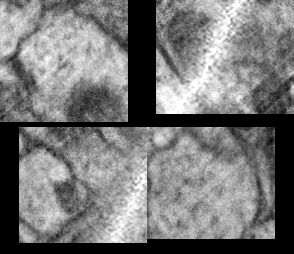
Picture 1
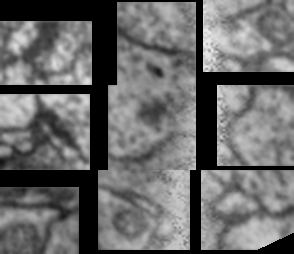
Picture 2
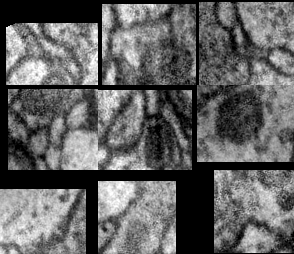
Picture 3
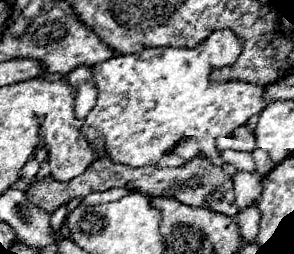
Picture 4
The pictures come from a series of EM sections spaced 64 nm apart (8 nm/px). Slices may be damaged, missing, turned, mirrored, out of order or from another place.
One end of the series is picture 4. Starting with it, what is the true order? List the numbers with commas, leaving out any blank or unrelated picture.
4, 2, 3, 1

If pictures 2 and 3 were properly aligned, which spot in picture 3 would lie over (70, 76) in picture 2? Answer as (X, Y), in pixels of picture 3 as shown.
(37, 232)

